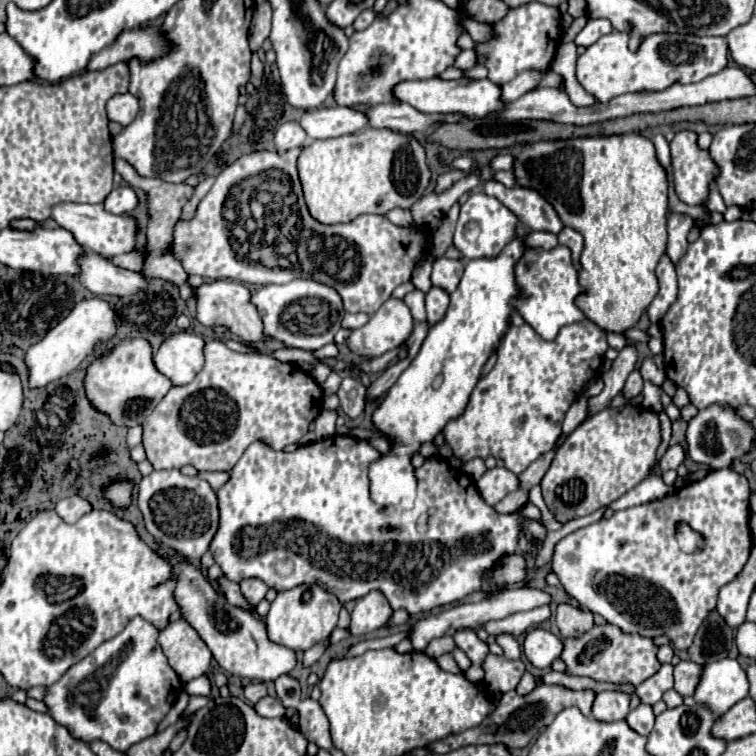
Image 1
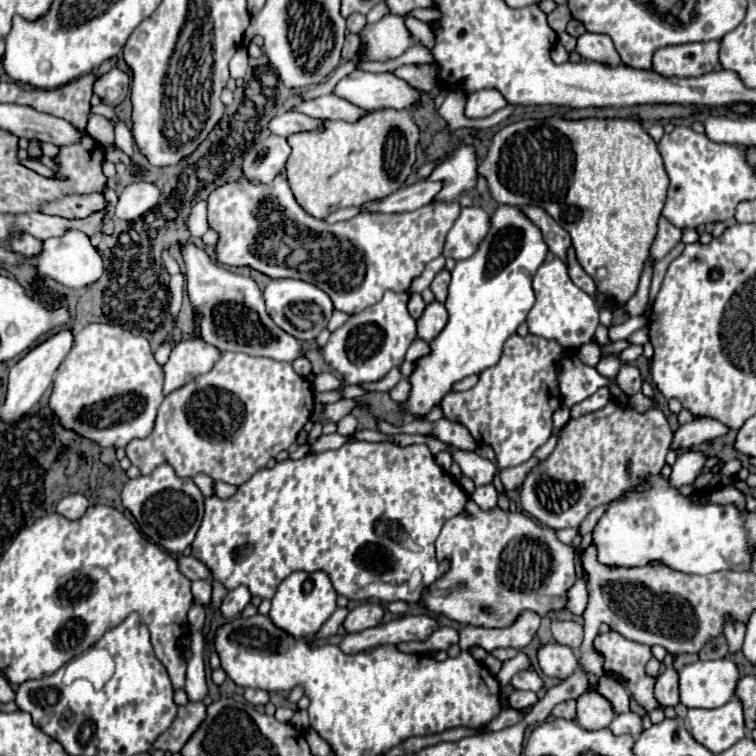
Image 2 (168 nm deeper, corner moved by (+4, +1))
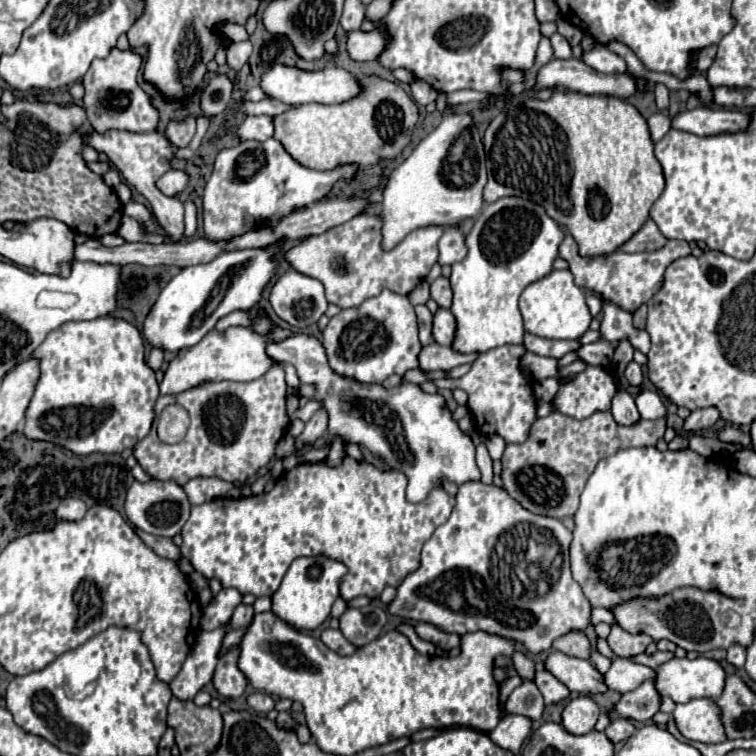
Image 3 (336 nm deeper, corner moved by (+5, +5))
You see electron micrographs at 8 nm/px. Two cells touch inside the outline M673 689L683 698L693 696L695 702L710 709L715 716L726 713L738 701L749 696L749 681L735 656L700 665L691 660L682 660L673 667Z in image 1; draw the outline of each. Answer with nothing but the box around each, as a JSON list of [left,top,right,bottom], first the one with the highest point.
[[693,655,749,716],[673,660,703,698]]

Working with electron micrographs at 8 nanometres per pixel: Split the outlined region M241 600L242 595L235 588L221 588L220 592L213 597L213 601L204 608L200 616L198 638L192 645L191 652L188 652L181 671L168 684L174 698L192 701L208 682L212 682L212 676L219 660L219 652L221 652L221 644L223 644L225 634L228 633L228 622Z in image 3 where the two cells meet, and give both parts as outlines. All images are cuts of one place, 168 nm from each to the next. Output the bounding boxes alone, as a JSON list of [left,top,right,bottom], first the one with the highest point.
[[199,588,242,631],[169,625,228,700]]

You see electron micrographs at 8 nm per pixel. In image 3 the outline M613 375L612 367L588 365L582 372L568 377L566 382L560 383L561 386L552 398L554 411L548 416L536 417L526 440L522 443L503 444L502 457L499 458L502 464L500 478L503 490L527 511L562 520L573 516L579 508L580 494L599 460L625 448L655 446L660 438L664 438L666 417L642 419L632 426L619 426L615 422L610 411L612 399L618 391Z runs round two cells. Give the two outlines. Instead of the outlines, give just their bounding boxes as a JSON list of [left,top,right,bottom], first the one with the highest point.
[[552,365,617,419],[499,411,666,520]]

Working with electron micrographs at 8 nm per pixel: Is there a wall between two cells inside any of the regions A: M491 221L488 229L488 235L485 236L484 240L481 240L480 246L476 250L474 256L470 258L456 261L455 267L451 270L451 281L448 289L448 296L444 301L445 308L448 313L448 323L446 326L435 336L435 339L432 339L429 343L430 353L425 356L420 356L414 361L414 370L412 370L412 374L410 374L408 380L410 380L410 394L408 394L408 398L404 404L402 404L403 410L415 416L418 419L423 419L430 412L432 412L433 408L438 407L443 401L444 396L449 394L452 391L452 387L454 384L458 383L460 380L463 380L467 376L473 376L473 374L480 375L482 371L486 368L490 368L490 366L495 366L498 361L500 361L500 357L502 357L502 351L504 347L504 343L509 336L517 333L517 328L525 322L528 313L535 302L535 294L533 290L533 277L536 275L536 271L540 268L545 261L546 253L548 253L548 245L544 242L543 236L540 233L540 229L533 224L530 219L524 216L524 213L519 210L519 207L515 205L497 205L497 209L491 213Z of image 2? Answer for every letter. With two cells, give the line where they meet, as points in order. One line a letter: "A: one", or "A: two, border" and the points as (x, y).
A: one

